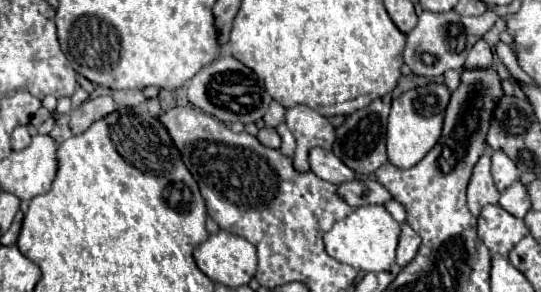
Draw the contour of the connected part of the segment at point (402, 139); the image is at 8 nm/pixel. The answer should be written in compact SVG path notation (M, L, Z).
M424 85L412 91L406 91L398 99L392 101L392 111L388 117L388 131L386 131L386 147L388 147L388 161L400 169L414 167L438 141L442 131L444 109L448 105L450 91L446 85Z

